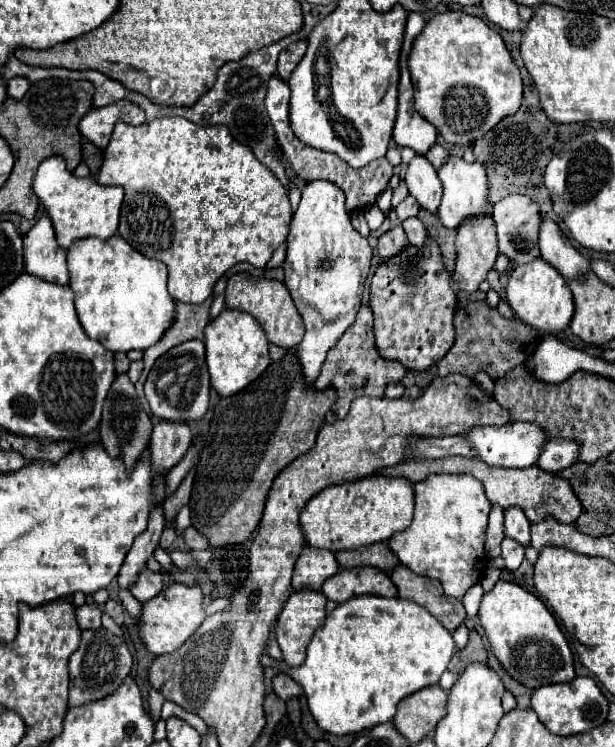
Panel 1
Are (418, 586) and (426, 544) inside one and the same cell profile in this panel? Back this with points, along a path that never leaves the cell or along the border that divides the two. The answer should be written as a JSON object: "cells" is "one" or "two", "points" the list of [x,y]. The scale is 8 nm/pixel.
{"cells":"two","points":[[400,565],[410,568],[419,576],[438,580],[447,596],[452,596],[462,601]]}

